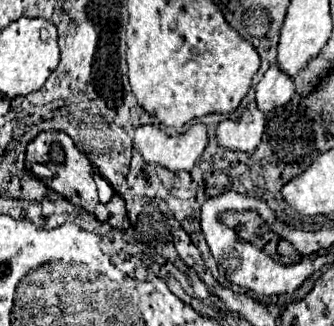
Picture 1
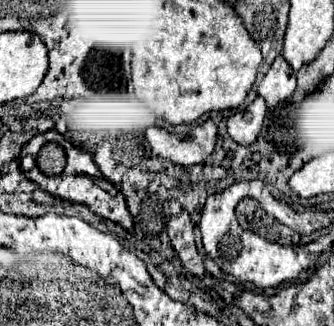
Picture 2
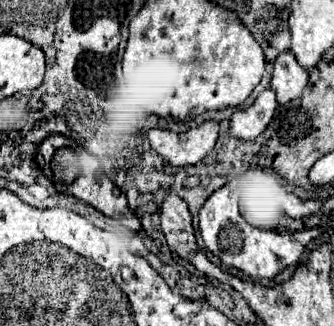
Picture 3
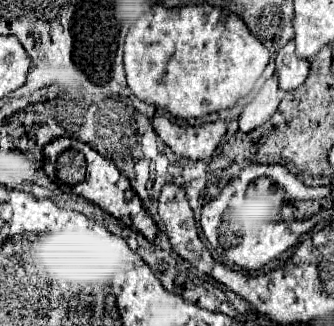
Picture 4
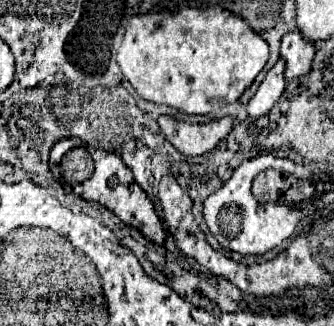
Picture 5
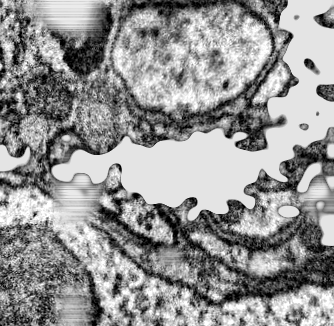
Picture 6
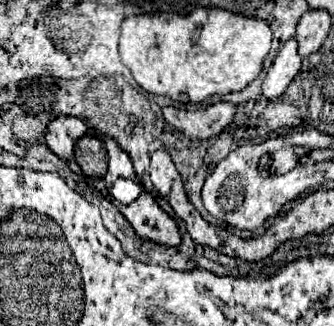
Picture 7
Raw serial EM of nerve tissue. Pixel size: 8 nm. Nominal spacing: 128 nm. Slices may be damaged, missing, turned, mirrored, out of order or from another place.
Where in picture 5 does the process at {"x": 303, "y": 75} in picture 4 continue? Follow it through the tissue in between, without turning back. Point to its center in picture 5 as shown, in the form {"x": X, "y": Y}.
{"x": 300, "y": 56}

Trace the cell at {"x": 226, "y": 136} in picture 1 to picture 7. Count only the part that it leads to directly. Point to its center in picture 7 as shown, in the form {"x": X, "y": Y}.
{"x": 288, "y": 64}

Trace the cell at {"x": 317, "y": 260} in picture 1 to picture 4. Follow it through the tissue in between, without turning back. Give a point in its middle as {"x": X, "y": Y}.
{"x": 250, "y": 243}

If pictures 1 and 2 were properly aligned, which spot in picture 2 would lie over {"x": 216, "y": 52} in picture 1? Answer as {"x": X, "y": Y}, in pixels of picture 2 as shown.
{"x": 221, "y": 45}

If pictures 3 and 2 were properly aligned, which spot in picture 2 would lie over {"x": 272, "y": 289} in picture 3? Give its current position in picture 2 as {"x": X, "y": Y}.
{"x": 267, "y": 285}

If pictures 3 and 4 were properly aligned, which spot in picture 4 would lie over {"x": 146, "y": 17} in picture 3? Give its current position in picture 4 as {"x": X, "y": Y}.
{"x": 150, "y": 16}

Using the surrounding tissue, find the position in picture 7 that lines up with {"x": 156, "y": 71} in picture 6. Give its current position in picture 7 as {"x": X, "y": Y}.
{"x": 161, "y": 69}

